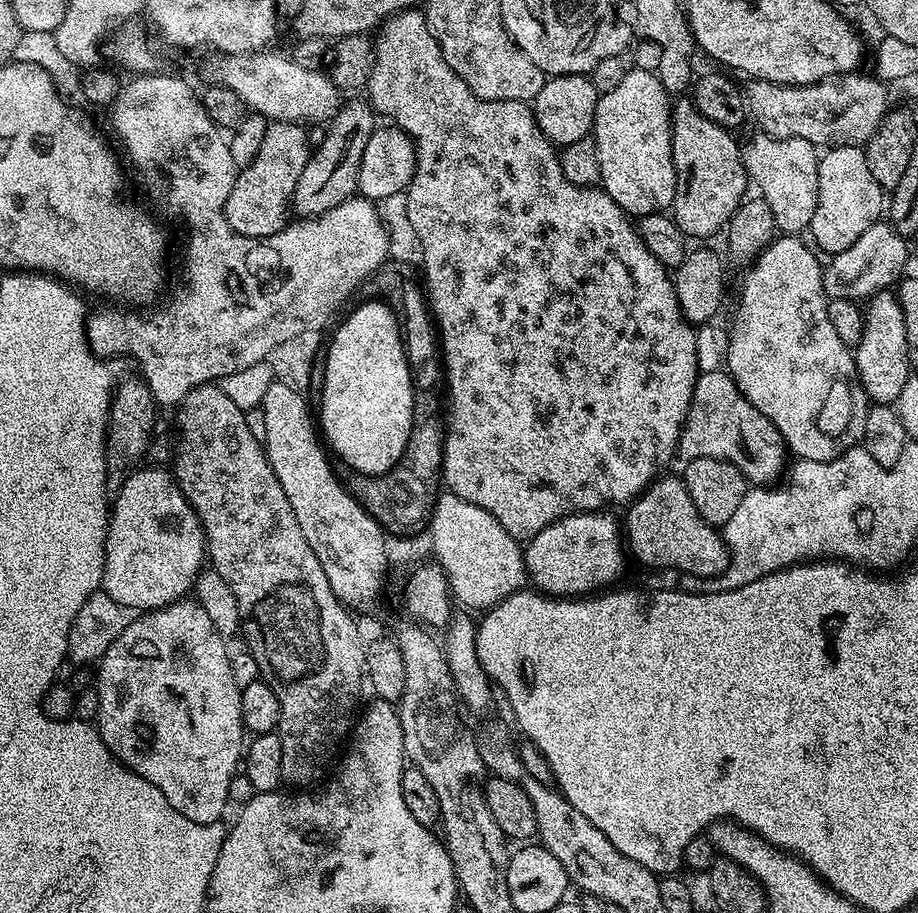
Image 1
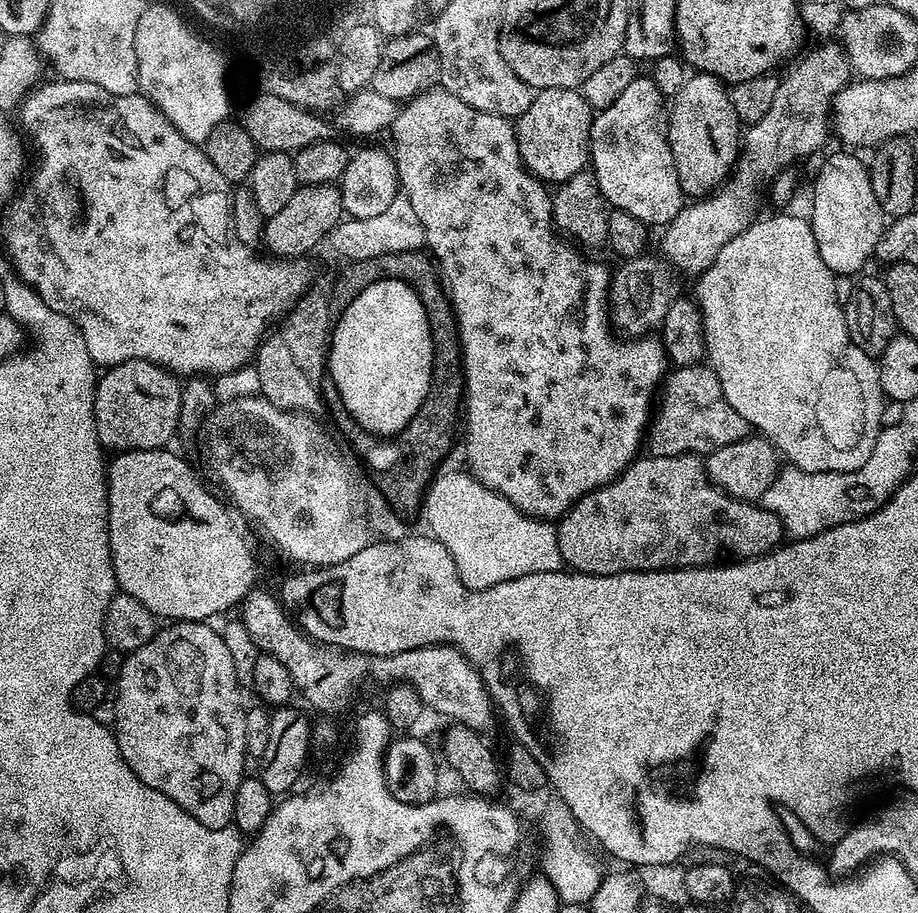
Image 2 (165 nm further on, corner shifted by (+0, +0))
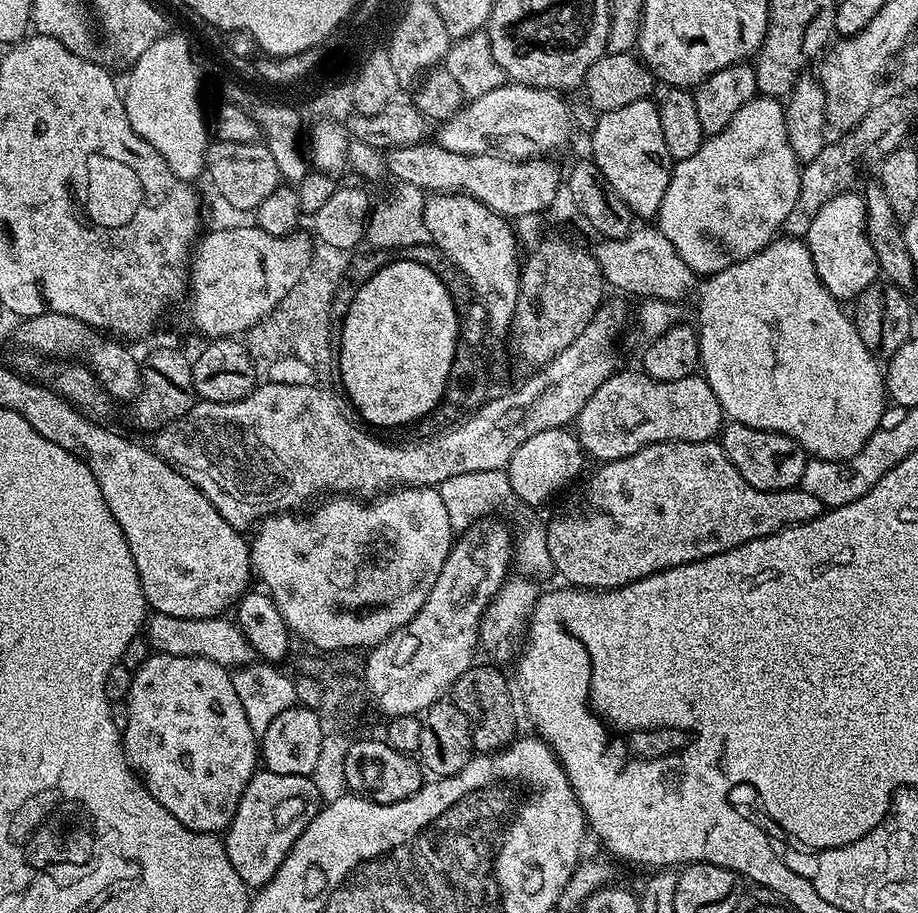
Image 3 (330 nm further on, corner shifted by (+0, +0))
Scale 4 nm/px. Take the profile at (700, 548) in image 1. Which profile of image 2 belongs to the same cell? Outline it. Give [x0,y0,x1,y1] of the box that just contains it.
[556,454,786,576]

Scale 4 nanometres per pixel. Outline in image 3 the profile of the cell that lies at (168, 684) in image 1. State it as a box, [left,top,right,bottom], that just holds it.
[122,654,258,834]

